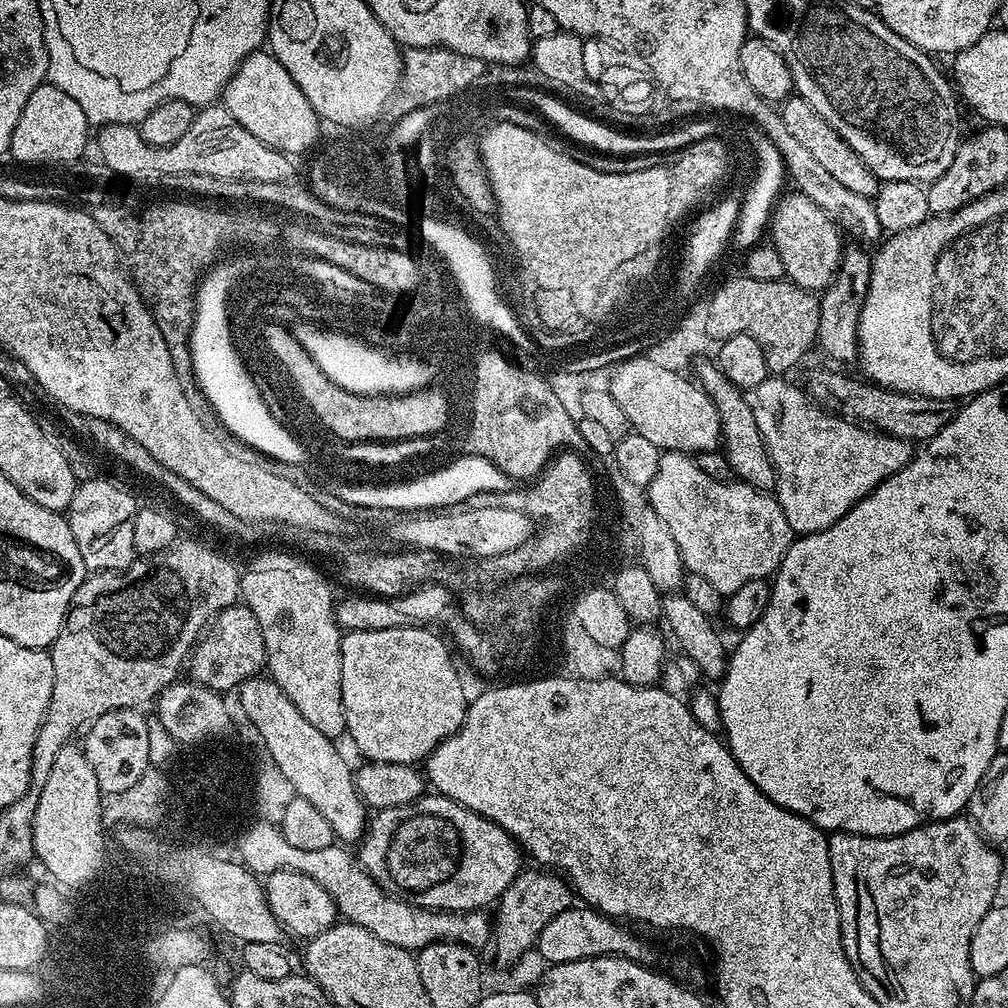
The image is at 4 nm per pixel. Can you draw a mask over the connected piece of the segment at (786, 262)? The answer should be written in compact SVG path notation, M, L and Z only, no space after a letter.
M795 190L789 192L780 196L770 216L770 230L772 226L770 243L782 257L785 277L808 292L819 293L828 287L828 283L836 277L836 272L840 268L841 229L837 221L828 216L826 210L822 210L822 206L814 206L814 202L801 192Z

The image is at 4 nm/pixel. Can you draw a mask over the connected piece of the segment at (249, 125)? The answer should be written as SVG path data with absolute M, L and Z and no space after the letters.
M257 50L238 66L238 70L230 78L222 93L222 107L230 110L234 118L254 138L261 140L266 146L276 148L289 157L297 158L308 152L320 140L322 121L317 116L310 102L306 102L306 94L298 90L298 82L286 74L286 66L272 56L271 51Z

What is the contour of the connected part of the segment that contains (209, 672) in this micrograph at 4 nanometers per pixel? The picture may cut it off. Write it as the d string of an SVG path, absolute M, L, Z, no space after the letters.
M243 602L231 604L228 608L221 608L212 617L206 631L197 640L192 655L186 661L186 672L197 684L204 684L215 692L228 694L228 691L239 689L245 680L261 675L265 671L268 662L266 654L266 642L262 642L262 630L258 627L258 618L246 607Z

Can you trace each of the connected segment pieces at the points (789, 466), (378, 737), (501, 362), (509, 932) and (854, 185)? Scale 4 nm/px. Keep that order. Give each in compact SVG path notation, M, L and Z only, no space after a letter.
M769 375L767 380L758 382L758 386L747 389L746 396L776 471L775 500L796 534L824 532L834 526L838 518L845 516L859 500L870 495L883 480L912 461L914 448L909 441L833 414L829 409L820 407L815 400L805 398L805 389L795 388L788 378Z
M427 627L344 632L342 650L342 706L346 732L356 743L365 761L419 765L447 736L455 736L464 724L469 701L464 700L464 684L444 640Z
M496 352L486 353L472 372L472 421L467 421L466 427L472 455L494 462L494 466L498 466L498 470L506 473L513 482L528 480L531 476L539 477L557 450L569 448L577 454L589 451L585 439L579 433L577 417L568 413L563 398L552 389L551 382L543 380L538 373L528 368L511 364L506 357Z
M552 870L536 871L540 872L521 871L494 908L494 948L496 944L496 960L504 968L518 963L528 951L533 951L546 922L550 922L550 918L558 918L562 910L574 904L574 889L563 875Z
M793 94L779 105L778 111L782 120L786 122L786 130L790 130L790 134L794 134L794 138L798 138L798 142L802 142L806 150L810 150L810 154L830 173L830 178L842 182L842 186L846 186L846 190L854 190L854 194L875 197L881 181L876 179L866 162L862 162L862 158L837 134L834 126L830 126L830 122L826 122L826 118L822 118L822 114L814 110L814 106L810 106L810 102Z

